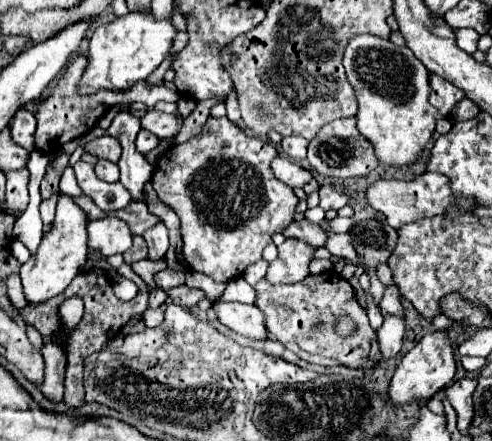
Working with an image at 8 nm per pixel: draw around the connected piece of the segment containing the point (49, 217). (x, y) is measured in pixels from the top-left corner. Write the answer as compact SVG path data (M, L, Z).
M53 194L51 198L47 198L47 200L43 200L43 202L41 202L41 218L43 218L43 222L45 222L45 224L53 222L53 218L55 218L57 198L59 198L59 194Z

